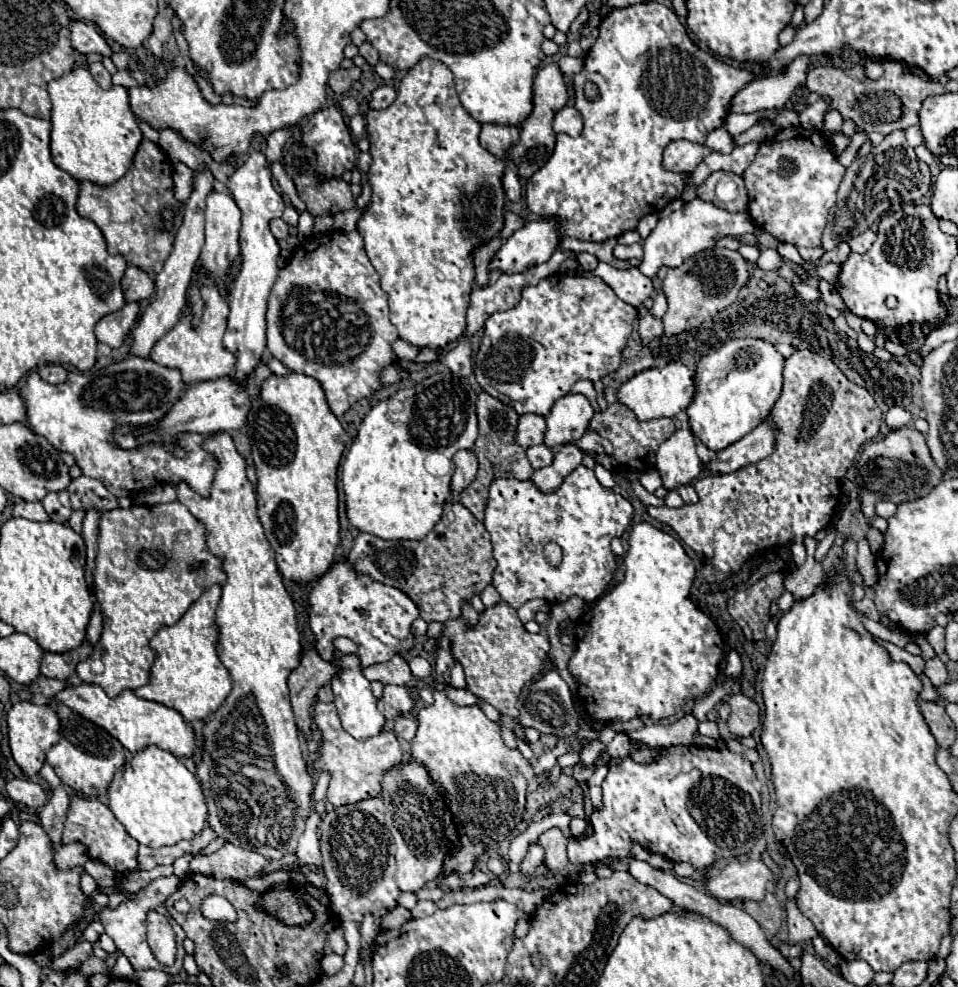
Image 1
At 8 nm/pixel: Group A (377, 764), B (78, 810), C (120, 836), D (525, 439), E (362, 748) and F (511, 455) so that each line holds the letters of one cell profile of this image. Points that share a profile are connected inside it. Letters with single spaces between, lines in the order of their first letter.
A E
B C
D
F

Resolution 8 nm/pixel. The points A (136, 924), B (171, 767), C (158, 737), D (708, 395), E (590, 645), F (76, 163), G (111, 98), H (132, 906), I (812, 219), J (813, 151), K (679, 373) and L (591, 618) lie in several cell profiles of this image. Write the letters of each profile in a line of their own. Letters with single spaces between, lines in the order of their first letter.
A H
B
C
D
E L
F G
I J
K

